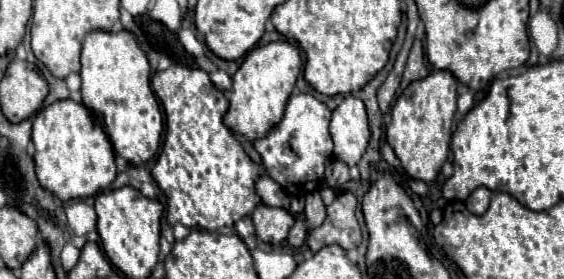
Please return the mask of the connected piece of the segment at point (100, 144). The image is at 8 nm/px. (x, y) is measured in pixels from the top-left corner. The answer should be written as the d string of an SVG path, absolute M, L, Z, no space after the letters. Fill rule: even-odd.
M66 98L42 108L32 124L32 142L36 146L36 176L40 184L52 194L58 194L60 200L92 196L108 188L118 174L108 134L100 122L94 122L90 108L82 102Z

